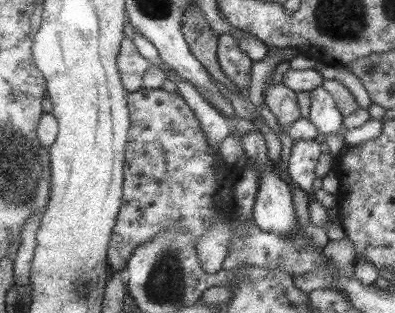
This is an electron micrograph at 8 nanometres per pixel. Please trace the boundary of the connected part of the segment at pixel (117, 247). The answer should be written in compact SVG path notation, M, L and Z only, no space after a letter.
M141 86L138 91L129 93L126 97L127 108L129 111L129 127L126 135L126 193L121 194L122 201L122 213L117 213L118 225L114 225L114 237L110 239L110 272L120 272L125 270L125 266L128 264L128 259L133 255L134 249L137 249L138 245L144 245L147 242L153 241L162 231L167 227L167 224L172 221L174 226L177 226L181 233L189 234L192 238L194 245L204 236L204 233L210 228L210 225L220 223L219 219L224 219L224 223L227 223L227 229L231 238L234 238L237 231L237 226L242 224L242 218L238 218L238 213L234 211L234 205L232 204L234 188L232 185L236 183L239 170L233 171L229 166L225 164L225 161L218 156L218 149L213 152L213 149L209 149L209 141L206 140L205 133L202 132L201 124L197 120L197 116L193 113L193 110L189 108L189 105L182 100L181 94L174 91L170 93L159 88L155 90L151 88L144 88Z

